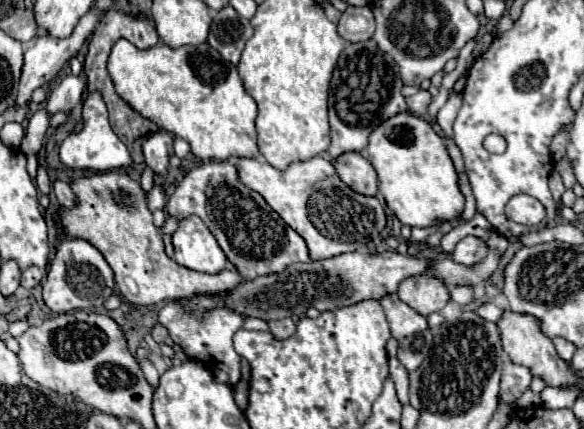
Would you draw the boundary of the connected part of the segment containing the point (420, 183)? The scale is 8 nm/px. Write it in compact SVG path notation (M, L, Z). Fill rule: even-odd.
M410 112L396 114L370 134L368 160L378 172L378 188L392 214L410 228L430 228L434 224L460 218L464 196L458 190L458 176L442 138L432 126Z

